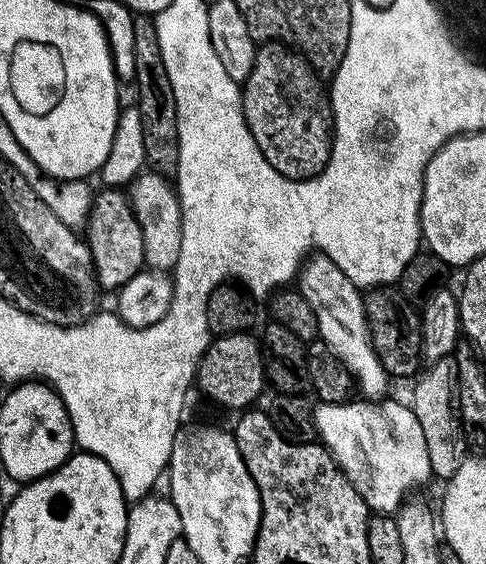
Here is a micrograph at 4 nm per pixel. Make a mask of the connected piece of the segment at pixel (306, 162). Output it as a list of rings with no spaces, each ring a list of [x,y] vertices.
[[[270,41],[257,50],[254,69],[242,85],[250,133],[266,161],[287,179],[319,175],[332,152],[332,101],[325,84],[323,87],[320,82],[321,76],[300,53]]]

